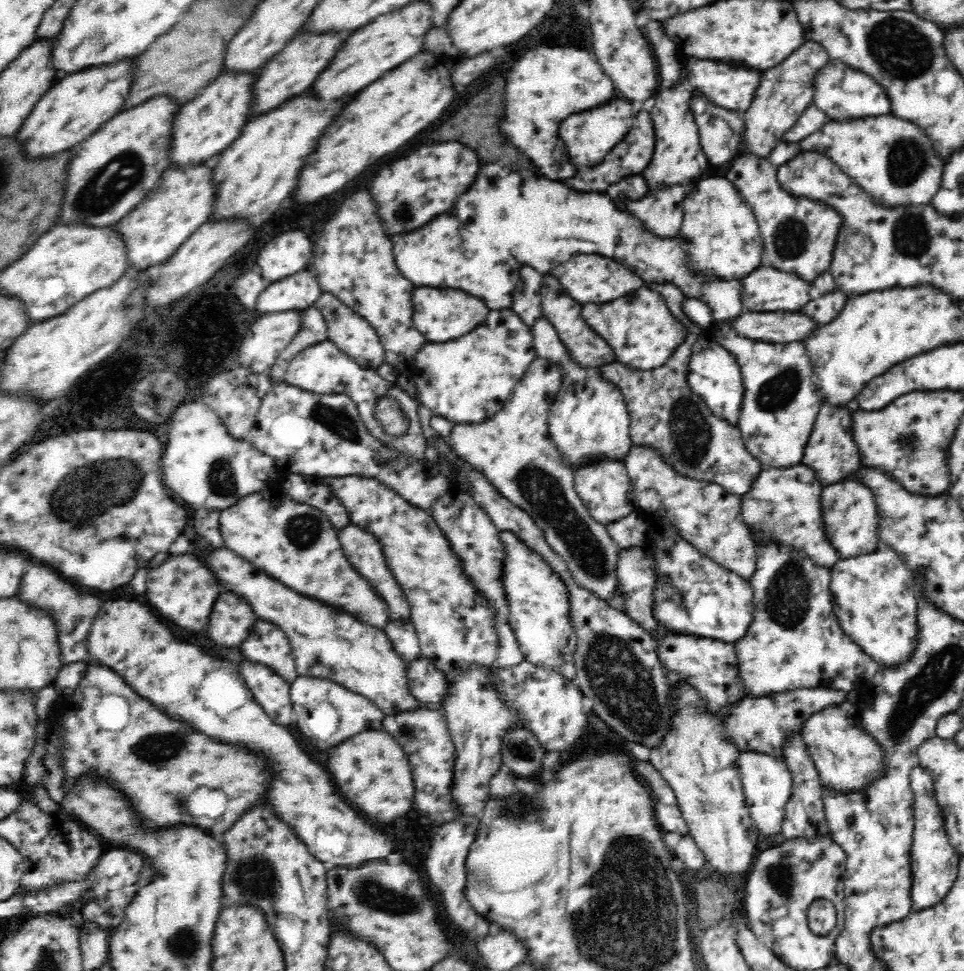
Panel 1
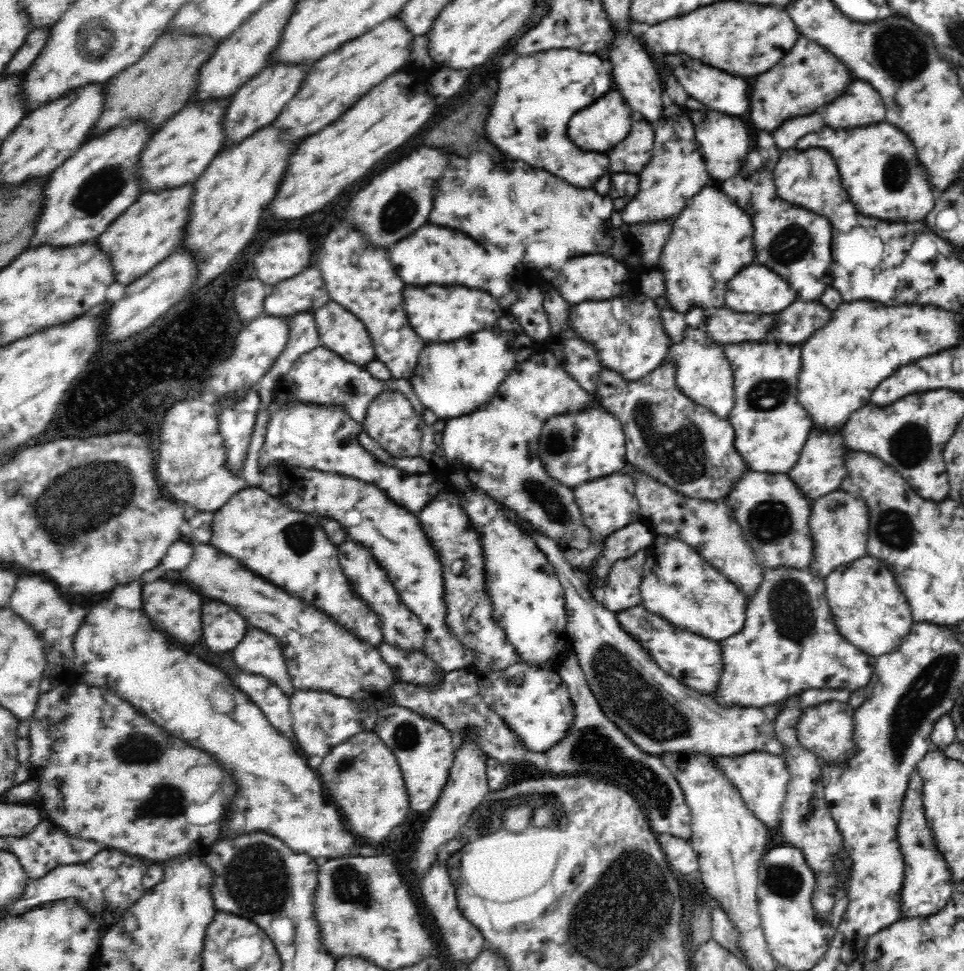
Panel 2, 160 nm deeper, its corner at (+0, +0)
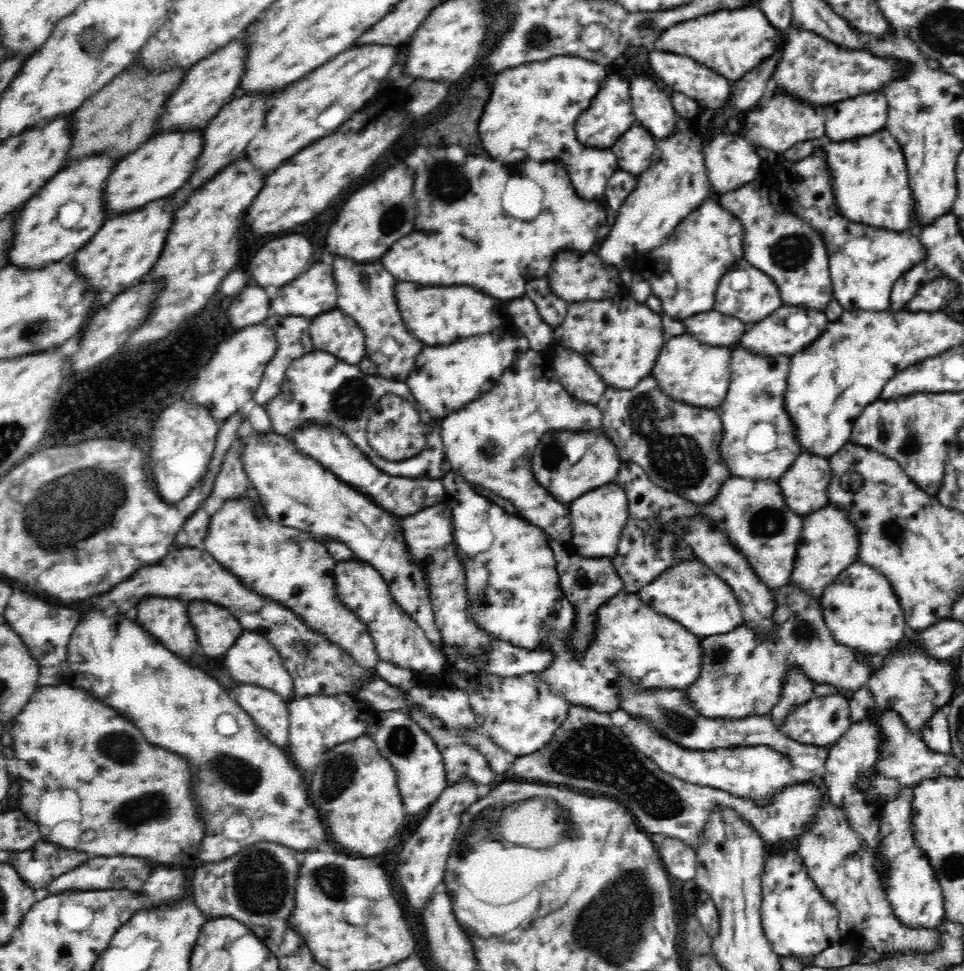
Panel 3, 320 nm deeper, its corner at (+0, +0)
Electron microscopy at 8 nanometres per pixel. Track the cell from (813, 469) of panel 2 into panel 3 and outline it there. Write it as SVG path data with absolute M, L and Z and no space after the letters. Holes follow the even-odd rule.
M804 450L779 479L787 504L806 516L829 503L828 486L832 480L832 465L828 455Z

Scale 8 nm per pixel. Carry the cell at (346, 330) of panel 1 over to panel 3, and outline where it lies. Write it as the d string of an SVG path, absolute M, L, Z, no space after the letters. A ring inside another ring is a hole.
M338 308L318 314L312 320L310 332L314 348L336 355L348 364L357 365L367 358L364 331Z

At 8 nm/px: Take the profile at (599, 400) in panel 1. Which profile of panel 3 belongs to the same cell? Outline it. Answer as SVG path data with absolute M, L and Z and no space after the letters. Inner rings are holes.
M601 426L597 429L544 431L530 459L536 479L569 507L572 500L580 498L586 491L616 481L622 466L616 443L603 432Z

